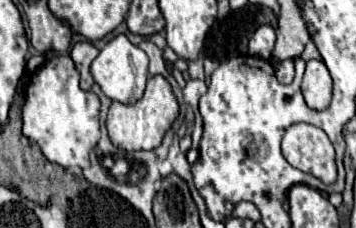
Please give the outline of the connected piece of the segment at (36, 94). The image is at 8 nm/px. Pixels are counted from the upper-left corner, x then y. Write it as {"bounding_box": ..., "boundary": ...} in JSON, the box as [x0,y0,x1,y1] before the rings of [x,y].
{"bounding_box":[23,54,101,168],"boundary":[[[69,54],[47,60],[33,76],[23,102],[23,136],[35,142],[45,158],[63,168],[87,168],[89,154],[101,135],[100,100],[79,88],[79,72]]]}

